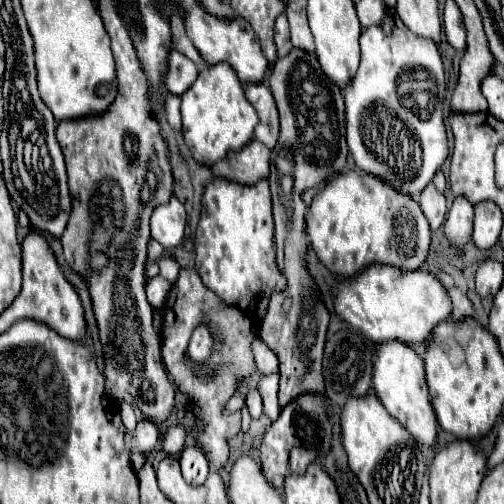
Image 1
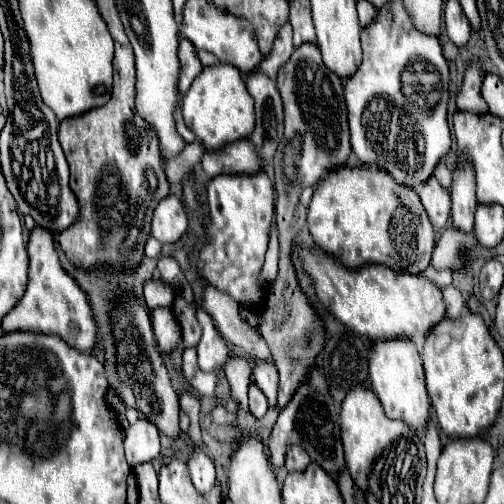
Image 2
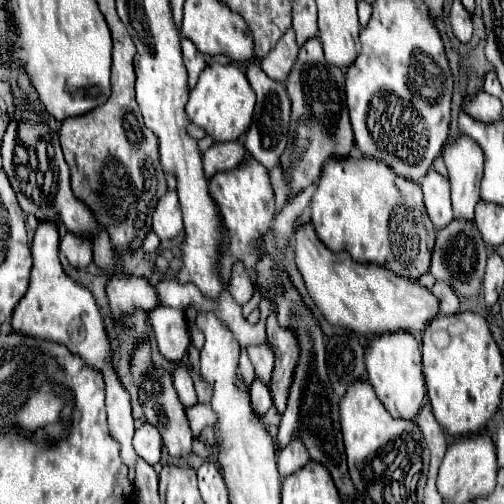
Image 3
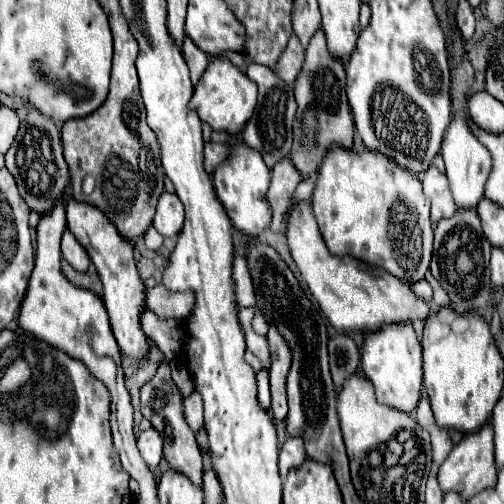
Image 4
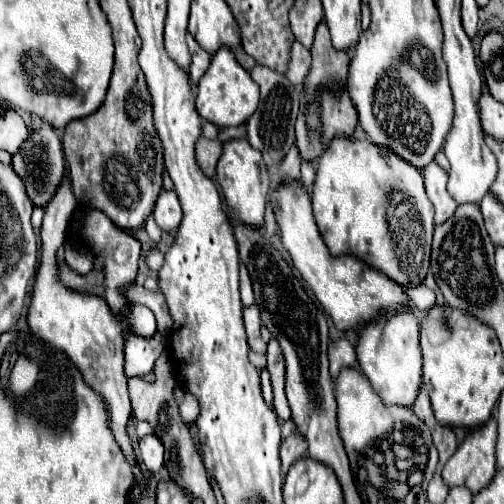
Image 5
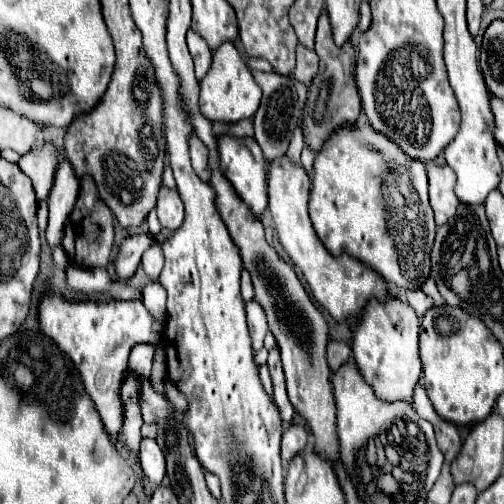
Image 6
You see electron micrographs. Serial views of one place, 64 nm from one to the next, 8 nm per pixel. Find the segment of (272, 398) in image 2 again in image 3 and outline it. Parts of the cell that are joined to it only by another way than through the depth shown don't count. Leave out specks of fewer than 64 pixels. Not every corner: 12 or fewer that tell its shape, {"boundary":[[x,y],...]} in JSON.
{"boundary":[[252,346],[256,378],[270,388],[274,356],[270,346]]}

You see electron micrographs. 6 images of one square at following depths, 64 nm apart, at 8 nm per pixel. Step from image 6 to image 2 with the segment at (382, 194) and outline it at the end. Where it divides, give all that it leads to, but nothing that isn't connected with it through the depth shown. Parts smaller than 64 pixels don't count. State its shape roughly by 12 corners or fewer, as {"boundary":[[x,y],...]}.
{"boundary":[[342,166],[314,190],[314,244],[352,270],[420,274],[434,230],[416,192]]}

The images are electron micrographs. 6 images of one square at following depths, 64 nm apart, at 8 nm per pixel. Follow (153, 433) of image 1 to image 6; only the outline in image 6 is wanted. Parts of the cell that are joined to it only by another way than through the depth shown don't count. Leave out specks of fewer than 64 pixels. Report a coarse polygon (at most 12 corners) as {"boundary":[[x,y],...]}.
{"boundary":[[156,440],[140,442],[140,464],[152,484],[166,476],[164,452]]}

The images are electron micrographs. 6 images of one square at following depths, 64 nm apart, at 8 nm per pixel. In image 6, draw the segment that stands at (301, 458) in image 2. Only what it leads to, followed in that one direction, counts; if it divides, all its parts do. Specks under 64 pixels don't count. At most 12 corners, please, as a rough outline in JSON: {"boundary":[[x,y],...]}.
{"boundary":[[288,426],[282,436],[282,464],[304,452],[308,430]]}

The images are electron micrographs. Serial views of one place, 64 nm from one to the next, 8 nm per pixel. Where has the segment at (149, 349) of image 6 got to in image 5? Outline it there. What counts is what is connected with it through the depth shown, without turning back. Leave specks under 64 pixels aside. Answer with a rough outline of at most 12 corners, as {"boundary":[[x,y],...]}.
{"boundary":[[124,336],[126,376],[150,374],[160,340]]}

